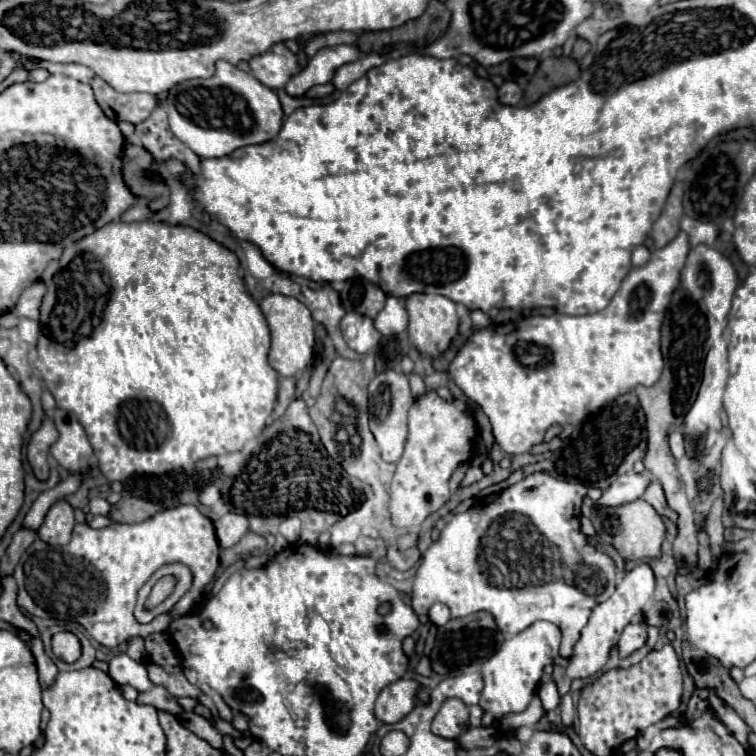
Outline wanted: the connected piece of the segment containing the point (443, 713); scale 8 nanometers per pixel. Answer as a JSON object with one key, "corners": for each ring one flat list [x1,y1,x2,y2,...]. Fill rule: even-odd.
{"corners":[[448,698,432,722,432,732,442,738,458,738,470,728,470,710,458,698]]}

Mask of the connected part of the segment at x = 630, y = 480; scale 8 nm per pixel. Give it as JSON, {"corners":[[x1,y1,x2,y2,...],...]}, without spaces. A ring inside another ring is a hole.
{"corners":[[628,472,624,476,618,476,610,488,606,488,600,496,600,500,594,502,594,514,604,508,604,506,620,506,620,504,628,504,632,500,638,500,644,494,644,488,648,486,650,478,646,474,636,474,636,472]]}

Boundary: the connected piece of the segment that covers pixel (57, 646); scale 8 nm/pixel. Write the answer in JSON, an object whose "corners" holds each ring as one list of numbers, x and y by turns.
{"corners":[[58,632,58,634,54,634,54,638,52,638,52,650,54,650,54,654,60,660,64,660,68,664,76,662,80,658,80,654,82,654,80,640,72,632]]}

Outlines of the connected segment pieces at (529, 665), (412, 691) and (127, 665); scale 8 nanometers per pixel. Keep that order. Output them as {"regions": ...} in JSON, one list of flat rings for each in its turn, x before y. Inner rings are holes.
{"regions":[[[538,620,524,632,506,638,500,650,482,664,484,688,478,704,484,708,482,718,484,726,496,726,504,714,522,712,528,706,542,678,542,668,546,664,552,664,554,658,560,656,560,644,562,644,562,630,546,620]],[[398,680,388,684,376,700,376,718,384,724,396,724,402,720,418,704,416,694,420,688,422,686,416,680]],[[118,654,110,660,110,672,112,680,118,684,118,686,124,686,124,684,130,684,132,688,136,688,138,692,144,692,144,690,150,690,154,684,150,682,148,674,146,674,146,666,144,664,138,664,134,662,132,658,128,658,126,654]]]}

